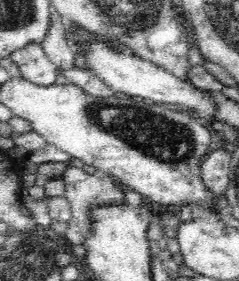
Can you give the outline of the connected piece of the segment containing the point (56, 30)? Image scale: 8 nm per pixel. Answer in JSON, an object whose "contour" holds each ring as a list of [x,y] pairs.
{"contour":[[[52,19],[49,34],[41,47],[57,70],[72,70],[76,65],[76,54],[64,35],[64,25],[63,20]]]}

